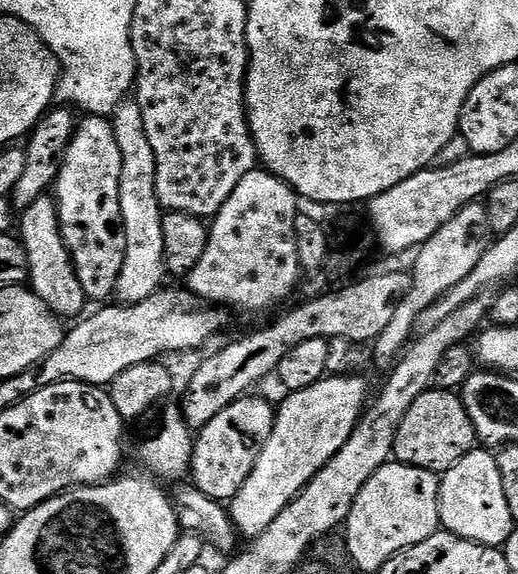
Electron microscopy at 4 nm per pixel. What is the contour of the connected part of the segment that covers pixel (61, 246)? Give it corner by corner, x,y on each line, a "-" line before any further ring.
49,196
35,200
35,204
20,211
19,230
20,226
19,237
29,257
29,282
33,293
42,298
50,310
62,319
70,320
69,318
73,317
76,319
84,315
87,297
80,280
77,279
77,271
69,257
68,248
61,238
56,201

